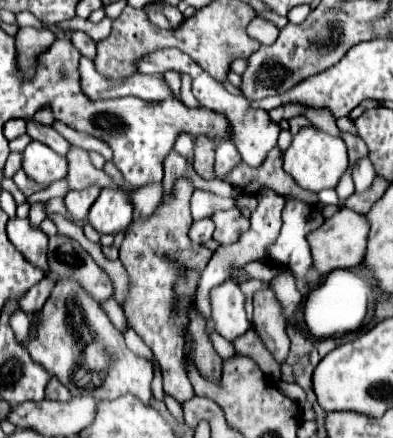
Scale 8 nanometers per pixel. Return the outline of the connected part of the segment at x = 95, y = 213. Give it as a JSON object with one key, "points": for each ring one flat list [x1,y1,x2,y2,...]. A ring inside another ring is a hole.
{"points":[[104,188,90,208,88,222,100,234,116,234,130,226,132,210,130,198,122,190]]}

